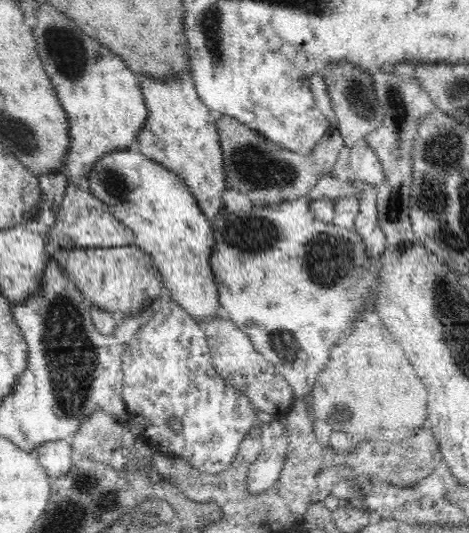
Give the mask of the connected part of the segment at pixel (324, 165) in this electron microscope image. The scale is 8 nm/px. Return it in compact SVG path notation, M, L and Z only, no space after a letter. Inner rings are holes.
M319 71L310 75L308 80L319 111L334 126L323 137L323 141L316 146L311 156L299 156L299 154L262 137L234 117L221 115L219 112L213 113L212 119L217 126L223 148L223 165L227 187L237 189L241 194L247 194L255 205L273 206L308 196L315 189L319 178L333 174L331 168L337 162L341 149L346 147L344 138L337 129L338 119L327 91L325 76Z

